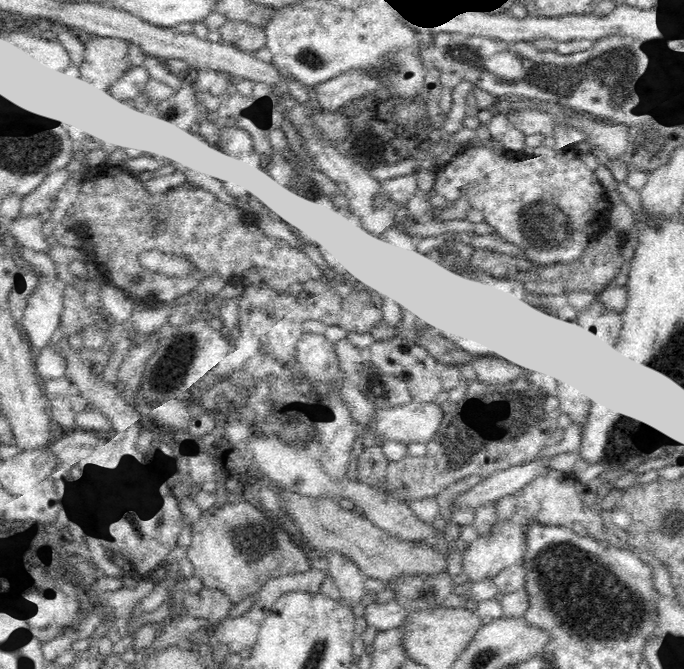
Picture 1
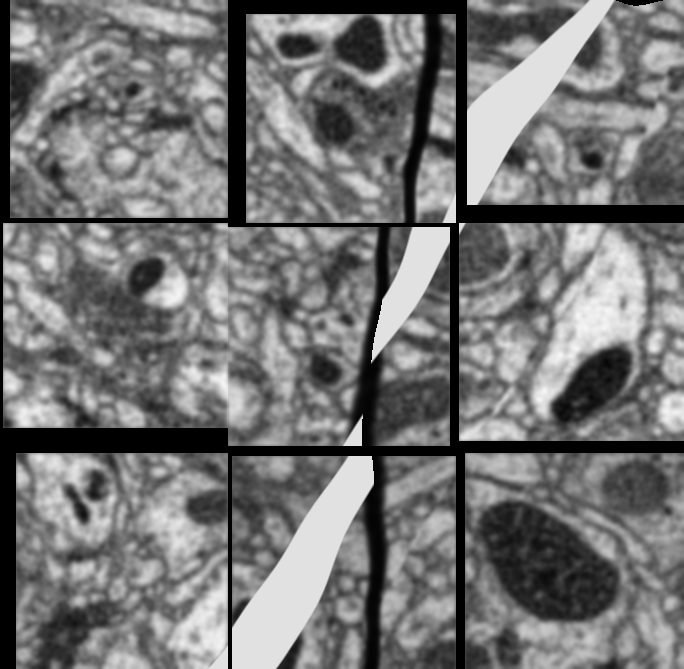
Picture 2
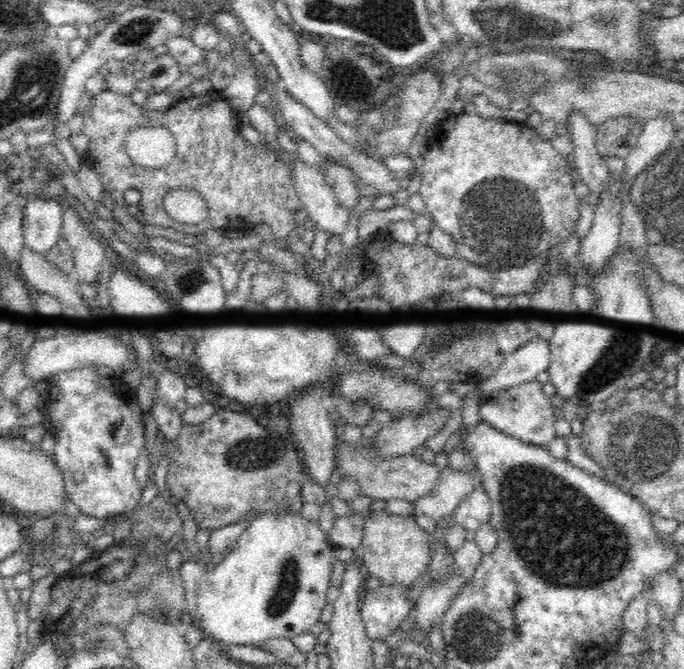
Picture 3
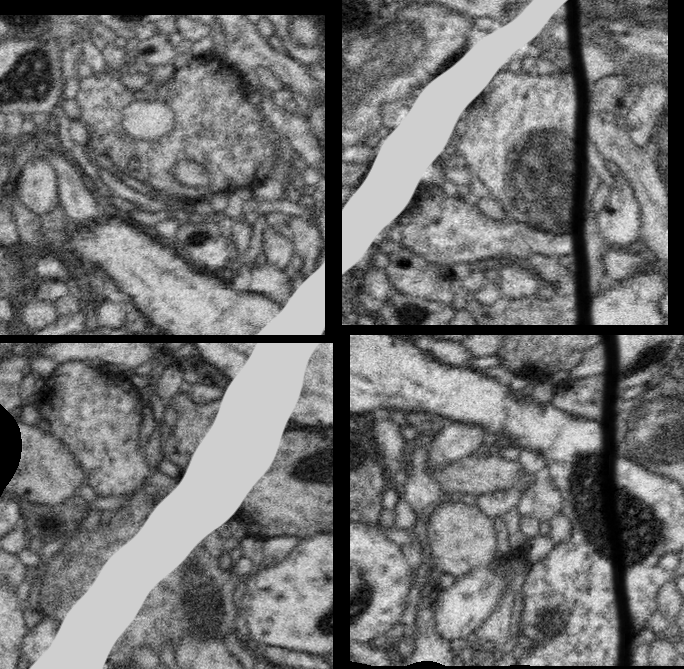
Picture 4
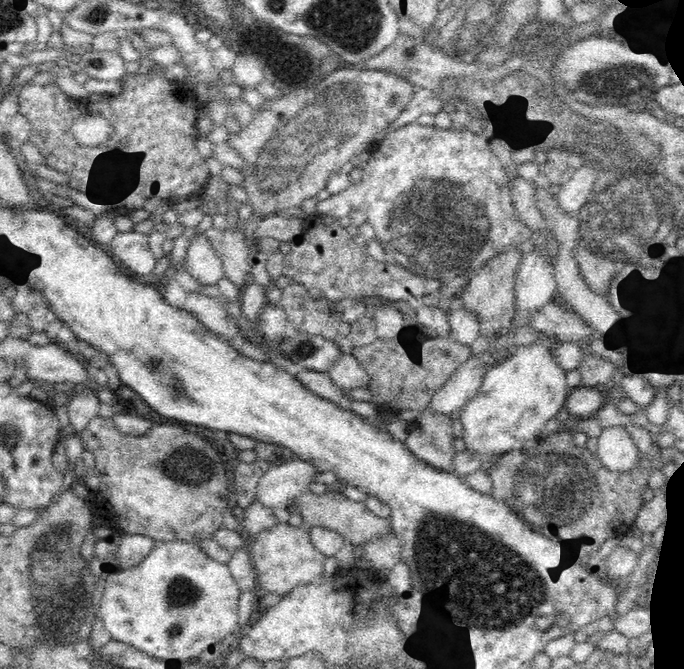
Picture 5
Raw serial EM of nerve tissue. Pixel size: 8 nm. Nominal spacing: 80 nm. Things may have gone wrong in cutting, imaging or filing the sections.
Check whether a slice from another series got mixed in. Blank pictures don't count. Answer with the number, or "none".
none

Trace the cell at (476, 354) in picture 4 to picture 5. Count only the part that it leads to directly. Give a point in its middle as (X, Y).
(344, 373)

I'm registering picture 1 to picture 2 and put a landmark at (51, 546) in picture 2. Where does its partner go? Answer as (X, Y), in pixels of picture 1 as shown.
(110, 573)

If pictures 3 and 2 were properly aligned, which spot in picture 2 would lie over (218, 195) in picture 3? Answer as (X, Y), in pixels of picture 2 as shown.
(190, 207)

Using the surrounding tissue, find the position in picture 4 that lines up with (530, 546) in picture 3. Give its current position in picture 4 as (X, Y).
(597, 524)

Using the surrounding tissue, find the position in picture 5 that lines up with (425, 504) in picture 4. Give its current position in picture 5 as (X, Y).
(258, 525)

